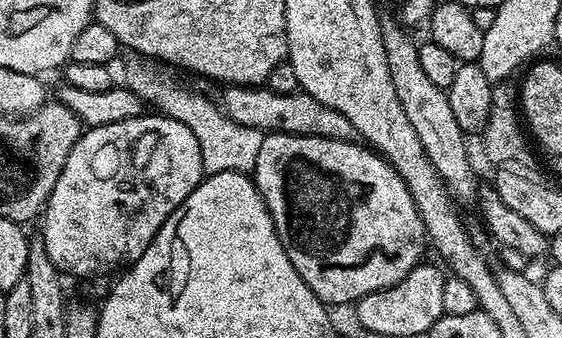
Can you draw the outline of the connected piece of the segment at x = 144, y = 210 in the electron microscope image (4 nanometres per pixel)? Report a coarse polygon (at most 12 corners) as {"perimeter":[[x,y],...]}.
{"perimeter":[[186,123],[85,128],[44,207],[61,274],[127,266],[206,174]]}

